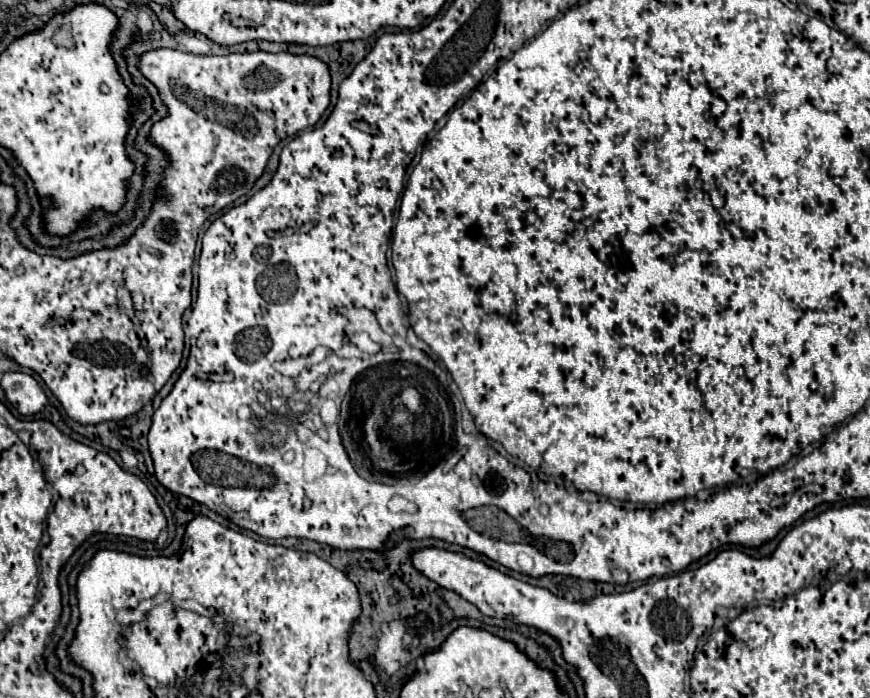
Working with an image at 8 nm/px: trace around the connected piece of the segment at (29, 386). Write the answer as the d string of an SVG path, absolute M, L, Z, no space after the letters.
M12 371L2 375L2 389L8 397L8 401L22 413L22 415L34 415L44 409L48 403L46 393L38 385L38 381L22 371Z

